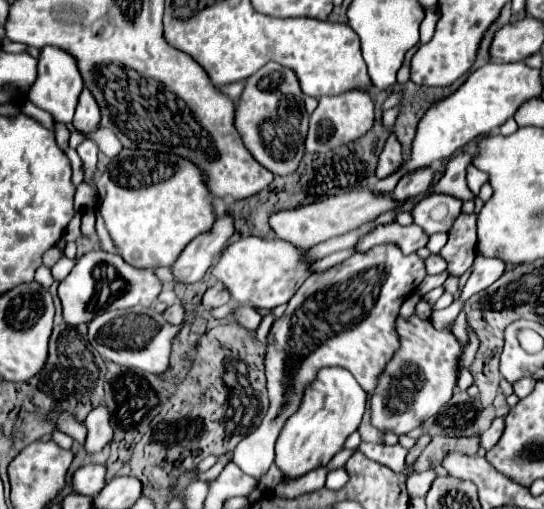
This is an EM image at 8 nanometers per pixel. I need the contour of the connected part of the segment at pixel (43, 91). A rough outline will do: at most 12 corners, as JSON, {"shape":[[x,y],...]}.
{"shape":[[41,48],[27,98],[69,124],[83,80],[71,54]]}

